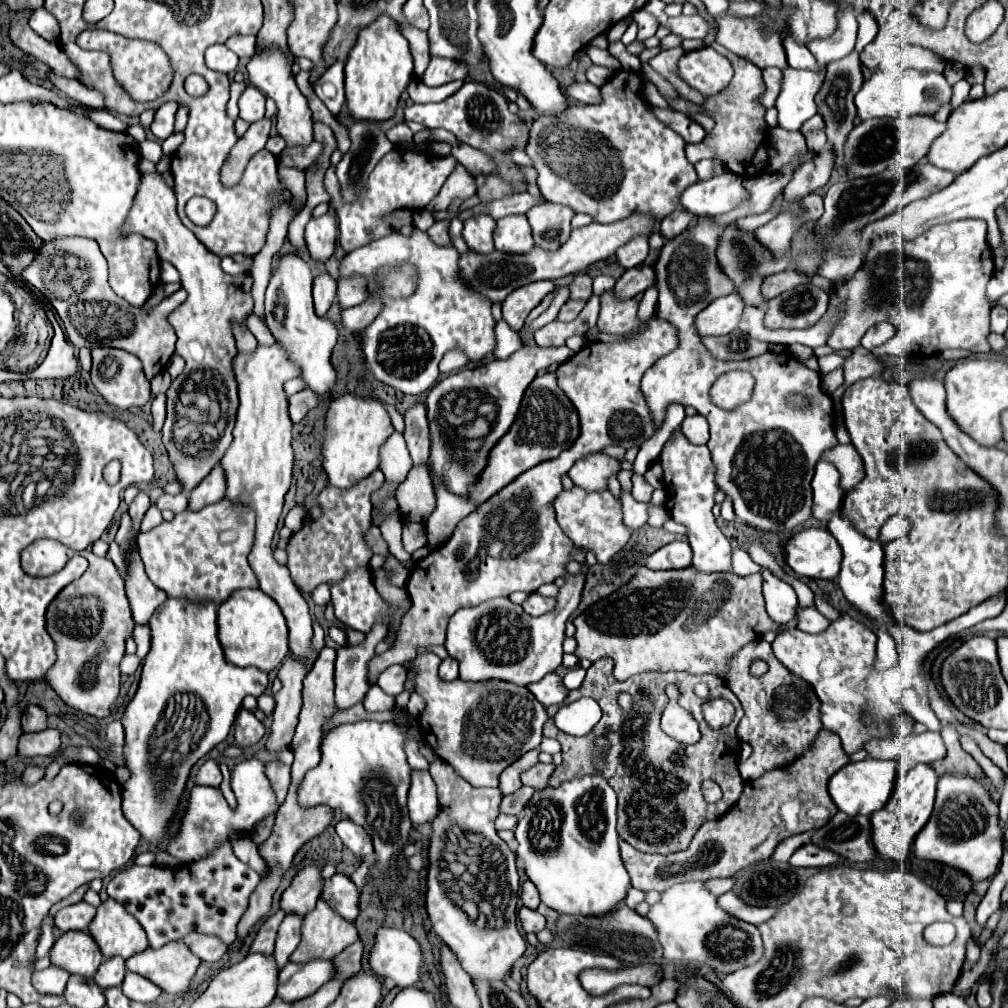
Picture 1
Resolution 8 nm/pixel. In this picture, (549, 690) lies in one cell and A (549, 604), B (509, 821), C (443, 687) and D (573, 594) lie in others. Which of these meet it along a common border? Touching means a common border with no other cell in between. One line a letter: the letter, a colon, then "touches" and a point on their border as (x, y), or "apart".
A: apart
B: apart
C: touches (536, 698)
D: touches (541, 678)

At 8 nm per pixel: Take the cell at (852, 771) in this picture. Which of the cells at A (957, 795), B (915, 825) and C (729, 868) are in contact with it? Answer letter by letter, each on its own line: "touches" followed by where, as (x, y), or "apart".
A: apart
B: touches (888, 799)
C: touches (835, 772)

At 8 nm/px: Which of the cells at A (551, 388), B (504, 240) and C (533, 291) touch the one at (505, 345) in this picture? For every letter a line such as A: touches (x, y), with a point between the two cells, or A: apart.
A: apart
B: apart
C: touches (509, 325)

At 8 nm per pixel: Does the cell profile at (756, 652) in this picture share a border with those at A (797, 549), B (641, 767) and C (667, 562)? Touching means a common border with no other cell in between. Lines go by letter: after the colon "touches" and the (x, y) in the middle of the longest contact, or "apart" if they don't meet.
A: apart
B: touches (741, 707)
C: apart

